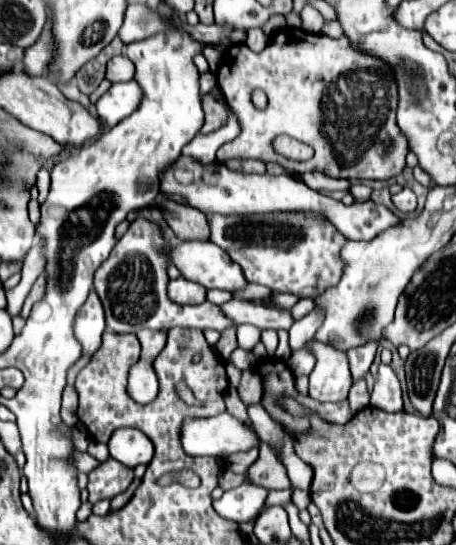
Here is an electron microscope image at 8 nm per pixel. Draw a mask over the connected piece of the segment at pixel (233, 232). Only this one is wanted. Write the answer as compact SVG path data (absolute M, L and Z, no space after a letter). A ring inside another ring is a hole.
M265 213L265 215L243 215L243 217L223 217L215 215L211 219L211 241L219 245L227 255L241 265L245 279L249 283L259 283L275 293L293 293L297 297L317 297L331 285L337 285L345 261L341 259L341 249L347 239L335 229L335 225L321 213Z

